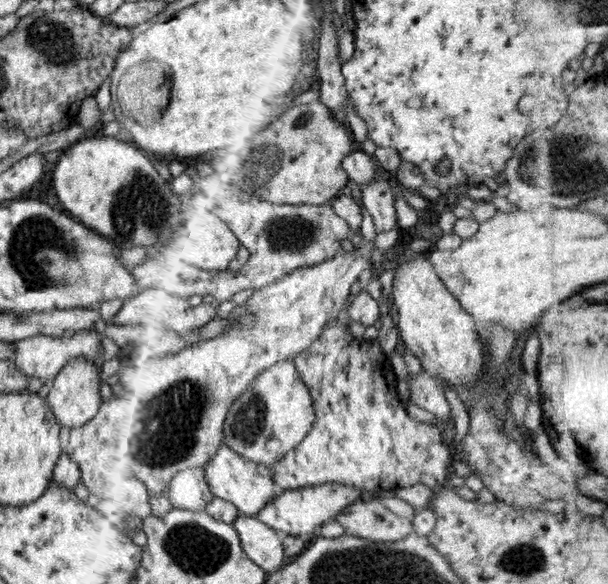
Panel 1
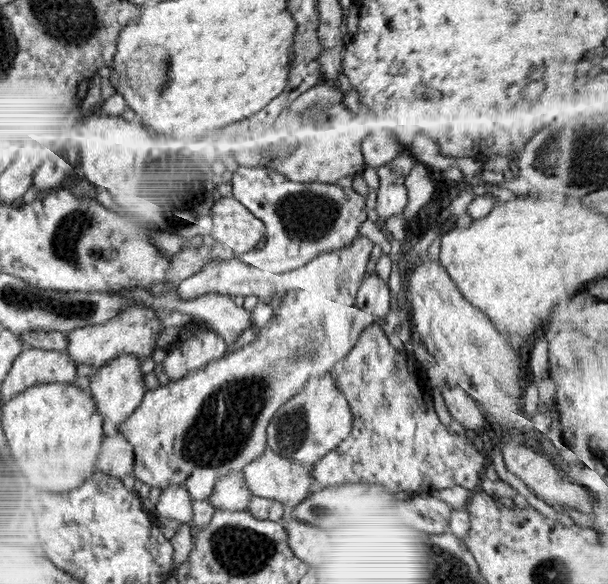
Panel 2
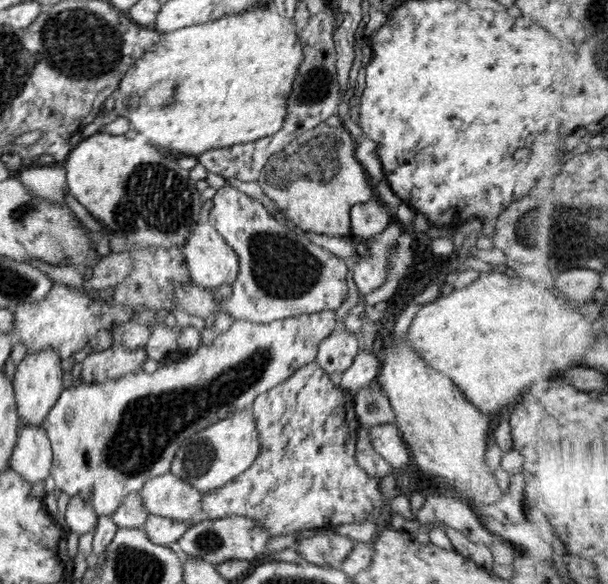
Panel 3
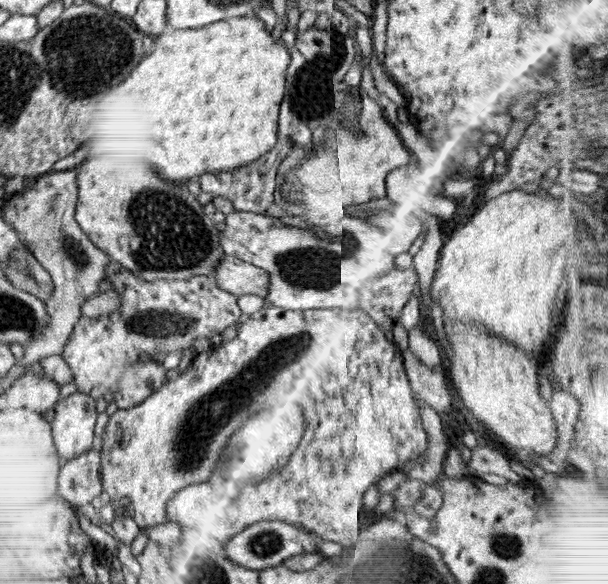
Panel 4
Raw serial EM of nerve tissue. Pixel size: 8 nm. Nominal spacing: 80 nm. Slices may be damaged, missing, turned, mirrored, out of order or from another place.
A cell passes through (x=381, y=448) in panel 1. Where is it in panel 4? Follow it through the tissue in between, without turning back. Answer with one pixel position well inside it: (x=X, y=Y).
(x=360, y=410)

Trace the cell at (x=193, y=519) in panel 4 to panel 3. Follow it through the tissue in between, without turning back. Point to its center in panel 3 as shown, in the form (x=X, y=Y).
(x=164, y=495)

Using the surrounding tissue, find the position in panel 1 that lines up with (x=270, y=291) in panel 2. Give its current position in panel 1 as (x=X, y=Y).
(x=222, y=293)

